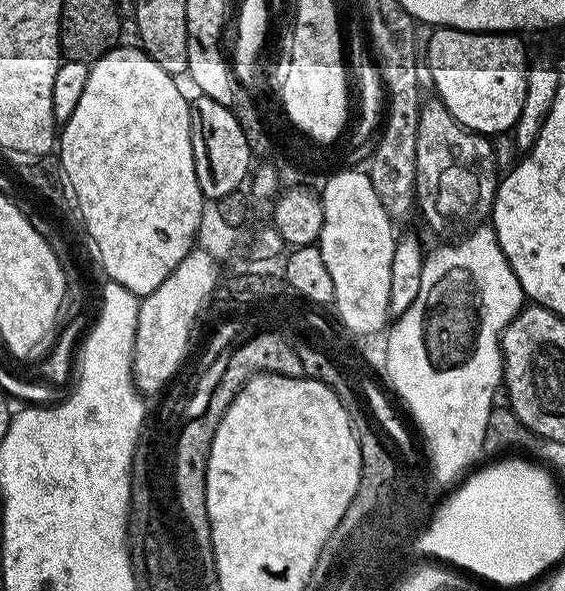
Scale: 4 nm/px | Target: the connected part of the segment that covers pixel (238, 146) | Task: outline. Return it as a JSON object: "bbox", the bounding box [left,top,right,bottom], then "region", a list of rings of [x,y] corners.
{"bbox":[191,95,253,199],"region":[[[202,95],[196,98],[191,101],[191,142],[197,183],[204,198],[218,199],[236,192],[239,184],[248,180],[253,169],[253,154],[249,143],[245,143],[241,123],[237,123],[234,112],[228,106]]]}

